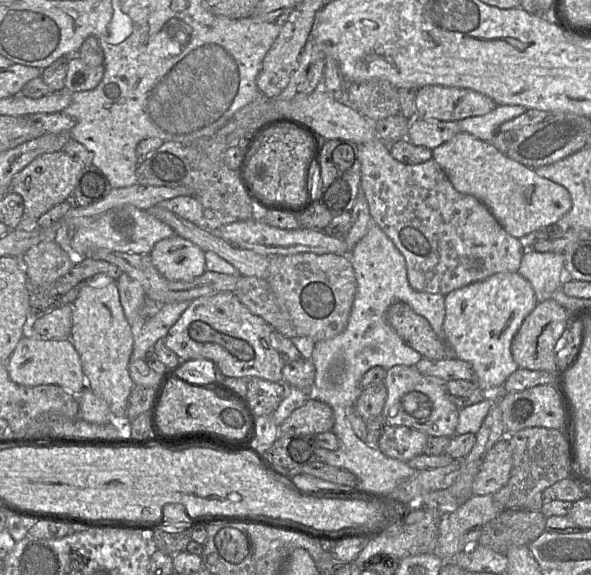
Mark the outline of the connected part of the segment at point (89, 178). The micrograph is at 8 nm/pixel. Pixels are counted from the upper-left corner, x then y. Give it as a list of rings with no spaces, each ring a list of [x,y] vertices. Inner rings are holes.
[[[93,165],[84,166],[68,197],[72,207],[87,207],[101,201],[112,190],[105,174]]]

